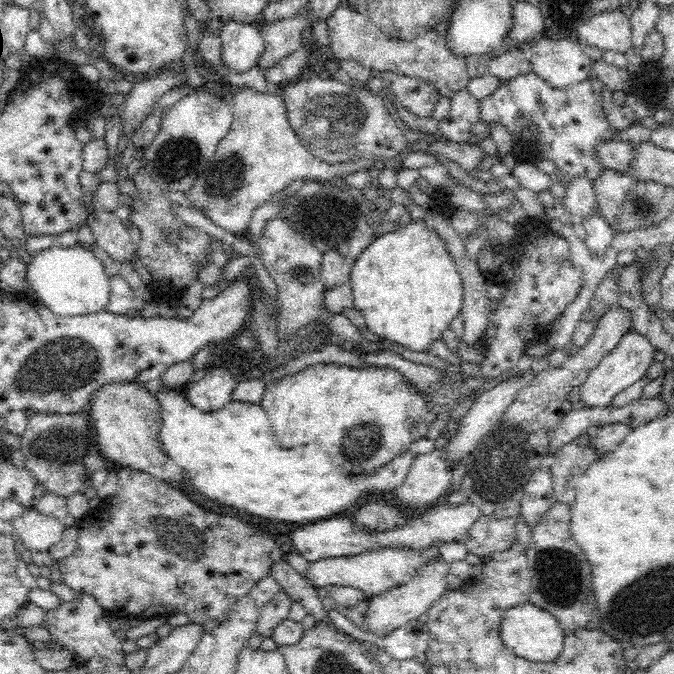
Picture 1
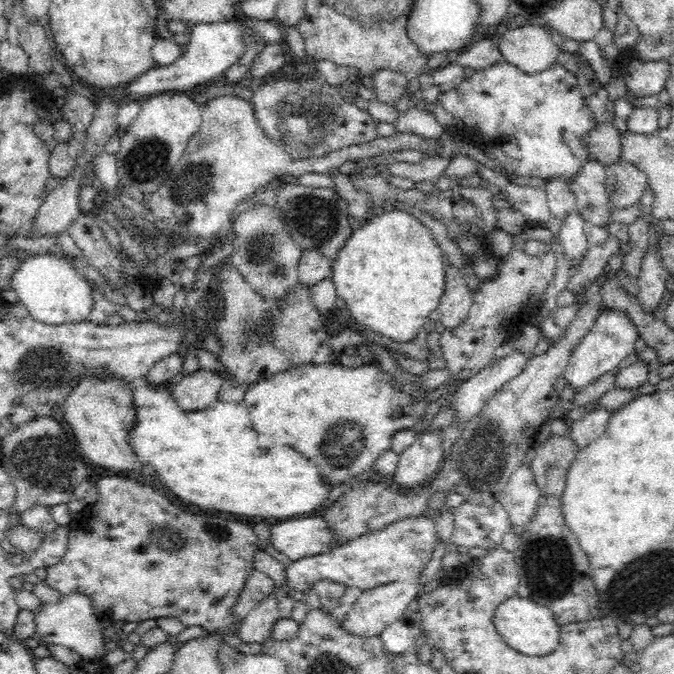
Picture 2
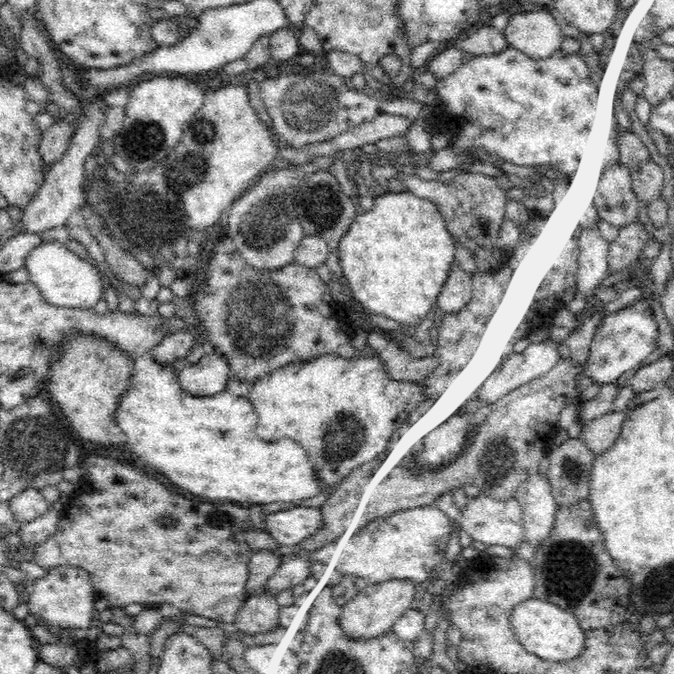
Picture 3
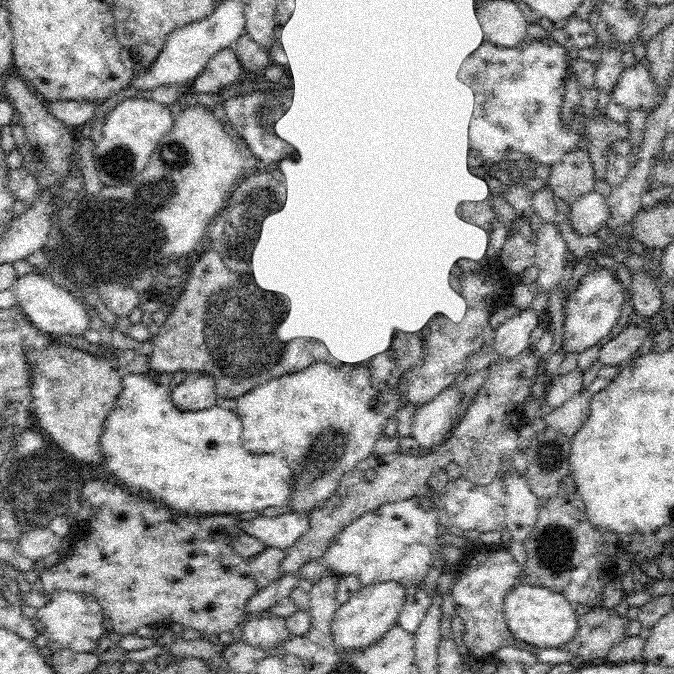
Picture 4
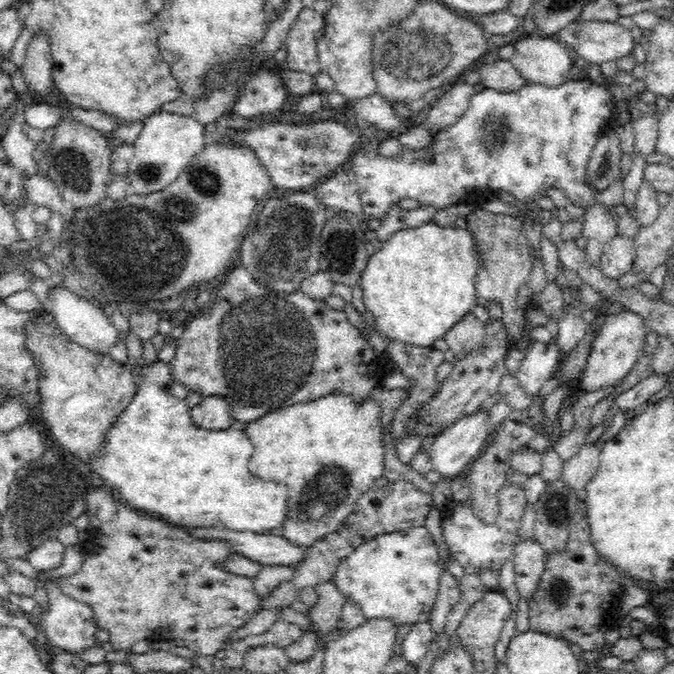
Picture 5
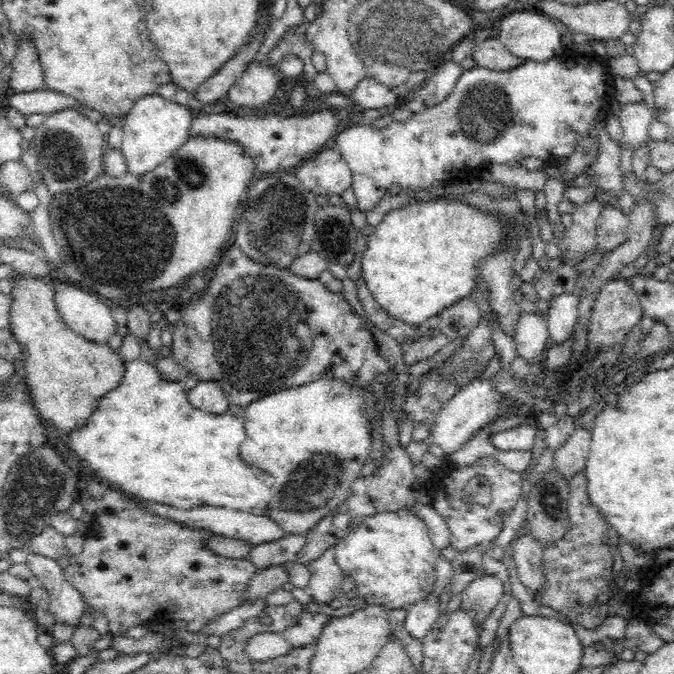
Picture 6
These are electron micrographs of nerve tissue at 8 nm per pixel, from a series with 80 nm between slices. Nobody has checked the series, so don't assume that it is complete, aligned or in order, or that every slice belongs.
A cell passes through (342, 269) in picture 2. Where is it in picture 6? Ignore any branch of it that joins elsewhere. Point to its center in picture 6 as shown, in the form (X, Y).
(423, 258)

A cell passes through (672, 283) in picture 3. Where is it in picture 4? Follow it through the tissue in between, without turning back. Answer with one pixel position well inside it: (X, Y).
(647, 300)

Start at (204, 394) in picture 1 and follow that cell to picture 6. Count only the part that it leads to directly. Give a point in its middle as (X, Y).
(207, 396)

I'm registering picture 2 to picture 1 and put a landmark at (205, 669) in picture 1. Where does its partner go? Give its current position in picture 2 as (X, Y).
(197, 670)

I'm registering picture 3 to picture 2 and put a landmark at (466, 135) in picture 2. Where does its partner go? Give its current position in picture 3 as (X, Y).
(466, 120)

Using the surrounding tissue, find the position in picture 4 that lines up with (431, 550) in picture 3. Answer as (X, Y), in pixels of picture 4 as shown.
(423, 543)

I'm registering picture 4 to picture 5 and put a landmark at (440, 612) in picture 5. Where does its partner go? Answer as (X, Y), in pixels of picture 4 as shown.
(440, 576)

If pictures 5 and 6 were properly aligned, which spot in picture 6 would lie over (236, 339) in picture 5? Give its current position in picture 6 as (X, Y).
(229, 321)

